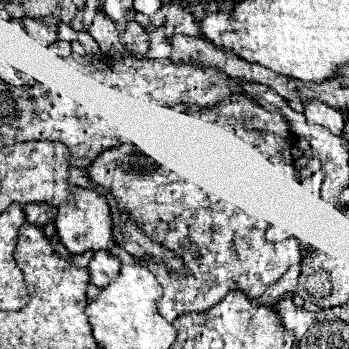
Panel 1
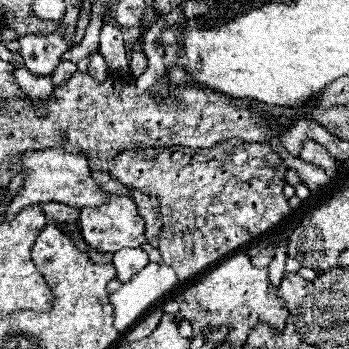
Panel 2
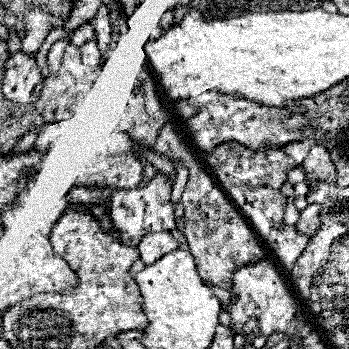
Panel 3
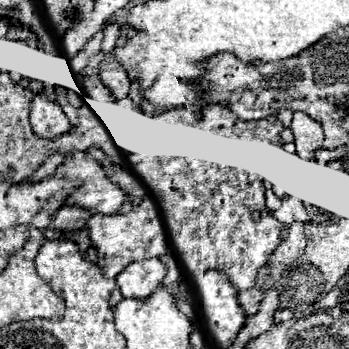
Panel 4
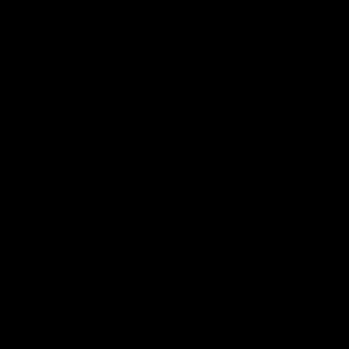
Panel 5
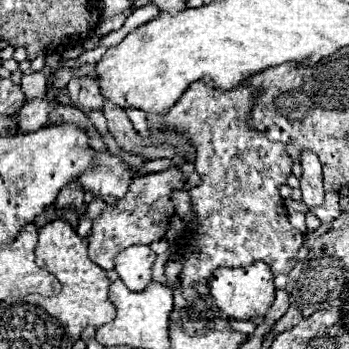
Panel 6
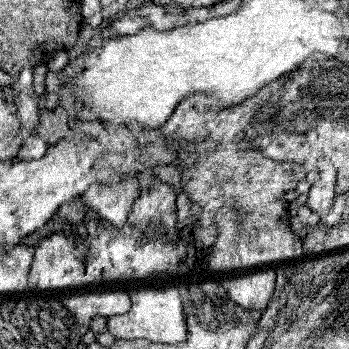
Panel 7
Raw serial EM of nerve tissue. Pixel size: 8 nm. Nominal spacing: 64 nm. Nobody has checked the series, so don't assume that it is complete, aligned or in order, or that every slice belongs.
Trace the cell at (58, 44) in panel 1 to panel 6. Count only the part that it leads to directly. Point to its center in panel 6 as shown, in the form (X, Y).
(61, 80)

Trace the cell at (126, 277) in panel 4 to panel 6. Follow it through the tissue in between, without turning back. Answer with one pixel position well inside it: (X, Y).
(133, 263)

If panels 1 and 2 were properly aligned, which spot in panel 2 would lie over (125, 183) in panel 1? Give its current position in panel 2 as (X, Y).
(143, 181)

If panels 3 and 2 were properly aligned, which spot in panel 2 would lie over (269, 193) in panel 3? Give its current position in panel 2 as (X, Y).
(271, 194)

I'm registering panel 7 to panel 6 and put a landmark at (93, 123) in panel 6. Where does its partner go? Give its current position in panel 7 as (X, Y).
(95, 139)

